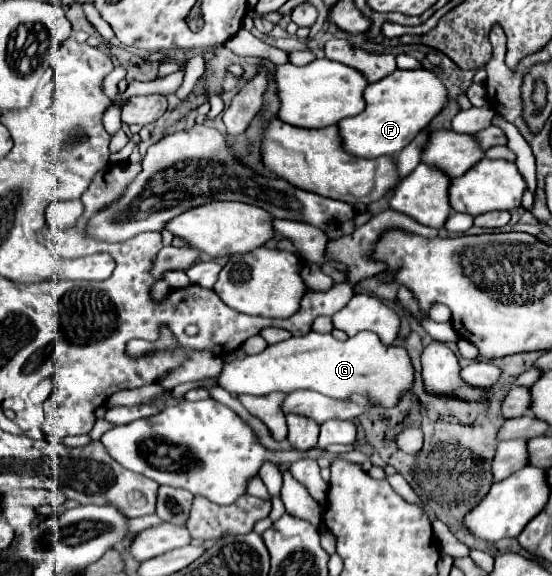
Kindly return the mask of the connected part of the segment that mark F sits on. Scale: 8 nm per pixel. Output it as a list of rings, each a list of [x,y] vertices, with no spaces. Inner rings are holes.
[[[396,69],[392,75],[370,83],[364,91],[366,109],[338,123],[344,147],[356,157],[376,159],[380,155],[400,153],[430,121],[448,105],[448,91],[444,83],[428,69],[402,71]]]

